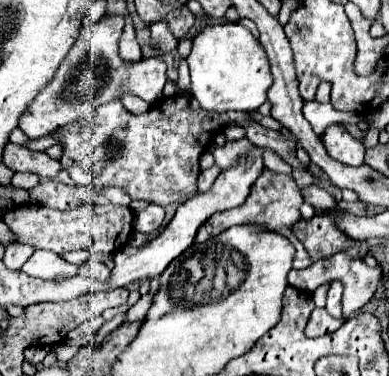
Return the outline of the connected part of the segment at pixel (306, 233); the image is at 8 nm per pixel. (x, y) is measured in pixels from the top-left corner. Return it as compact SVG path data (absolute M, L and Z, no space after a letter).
M334 207L328 213L322 211L320 215L314 215L310 221L300 219L294 225L294 235L304 243L304 247L310 251L310 257L314 261L322 261L322 259L330 259L336 253L348 251L352 249L358 241L348 237L338 225L336 221L340 217L348 215L346 209Z

